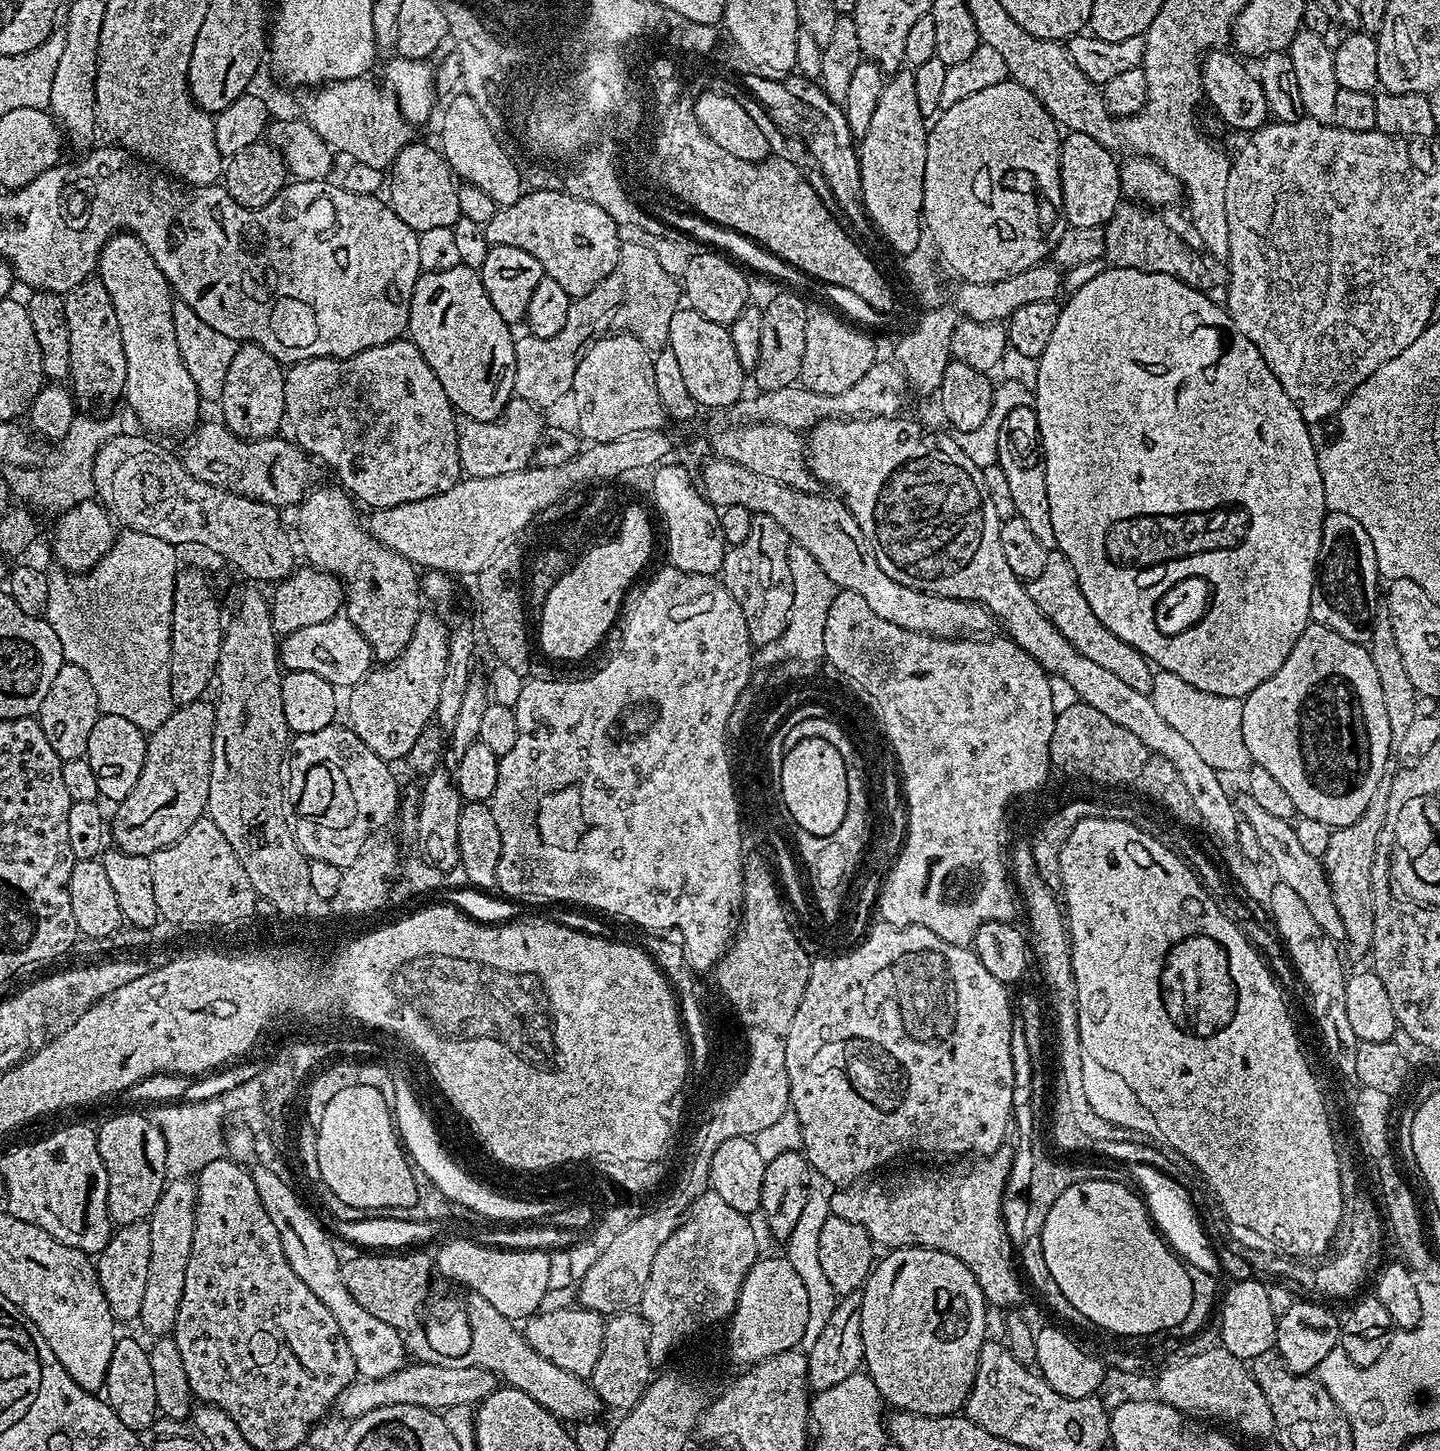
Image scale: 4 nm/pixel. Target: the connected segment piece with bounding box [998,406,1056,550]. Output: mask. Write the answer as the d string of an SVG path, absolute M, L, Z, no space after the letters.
M1018 406L1010 410L1002 430L998 434L998 463L1002 474L1006 474L1016 515L1030 525L1030 530L1038 537L1038 542L1049 550L1056 548L1054 526L1050 522L1050 498L1046 494L1046 462L1044 447L1040 441L1040 427L1035 407Z

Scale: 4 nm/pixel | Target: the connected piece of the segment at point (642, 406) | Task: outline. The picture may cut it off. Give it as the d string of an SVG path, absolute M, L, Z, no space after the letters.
M609 334L589 344L584 352L578 370L574 370L574 382L570 400L576 403L576 424L579 435L585 441L614 442L639 432L661 431L665 427L666 417L662 401L658 398L658 386L654 383L653 353L638 338L627 334Z

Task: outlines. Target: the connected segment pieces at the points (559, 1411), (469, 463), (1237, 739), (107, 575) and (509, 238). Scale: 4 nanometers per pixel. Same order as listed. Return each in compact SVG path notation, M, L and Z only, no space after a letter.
M481 1299L478 1305L480 1321L476 1320L471 1325L473 1342L466 1357L467 1363L490 1370L509 1389L517 1388L520 1391L517 1393L538 1402L547 1412L553 1412L559 1420L579 1422L595 1417L596 1411L601 1411L598 1394L585 1377L570 1374L562 1370L562 1366L554 1366L554 1362L542 1358L542 1354L538 1354L538 1350L530 1346L523 1331L513 1321L498 1313L490 1302Z
M513 398L504 407L504 413L498 420L482 422L481 420L459 421L456 429L460 467L465 477L494 478L498 474L523 472L533 463L536 447L546 427L541 409L530 402Z
M1161 671L1156 672L1150 695L1162 719L1173 730L1178 730L1178 734L1184 735L1196 747L1200 757L1209 766L1214 766L1217 772L1243 773L1249 767L1250 757L1242 738L1243 699L1206 694L1206 690L1197 690L1195 686L1190 686L1190 682L1182 682L1178 674Z
M124 530L92 571L83 574L63 570L48 572L50 598L46 598L43 617L54 634L58 634L65 661L86 670L94 691L98 693L103 715L126 718L146 734L162 726L174 710L170 694L170 646L178 571L176 552L177 545L162 542L162 538L154 538L154 534Z
M528 190L513 205L497 207L482 231L489 246L518 246L526 254L534 254L544 275L554 278L568 296L575 298L590 294L618 266L620 229L615 215L608 211L563 191Z

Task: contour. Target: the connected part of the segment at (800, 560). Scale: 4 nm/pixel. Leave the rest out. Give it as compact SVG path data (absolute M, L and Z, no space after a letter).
M792 544L788 550L790 558L790 578L794 578L794 606L790 610L790 618L786 622L786 630L780 636L778 641L779 647L784 647L784 652L789 661L794 660L824 660L824 635L826 634L826 614L830 614L830 602L834 602L838 591L835 584L830 582L830 578L826 578L826 570L822 570L822 566L818 566L818 562L809 554L805 548Z

